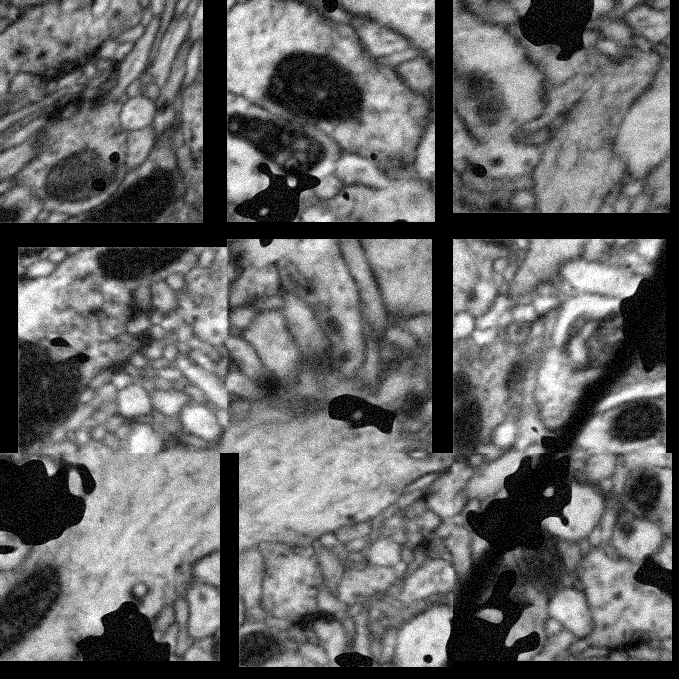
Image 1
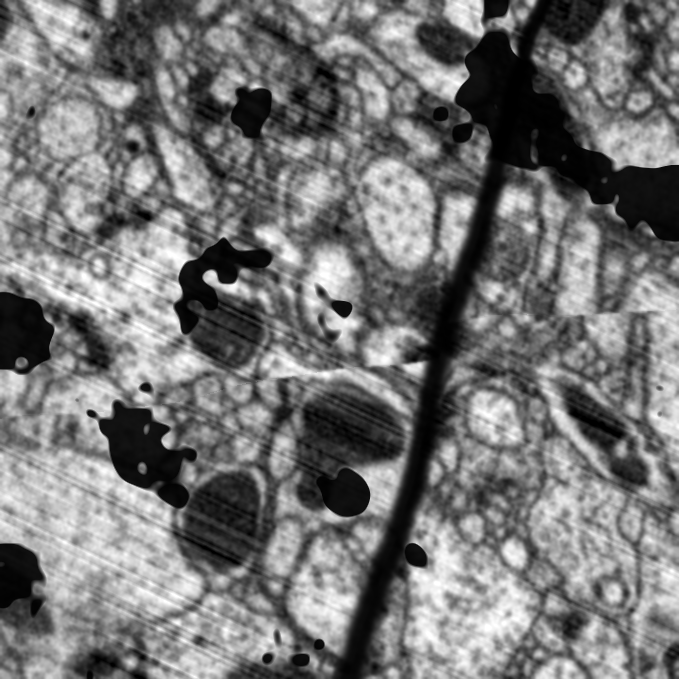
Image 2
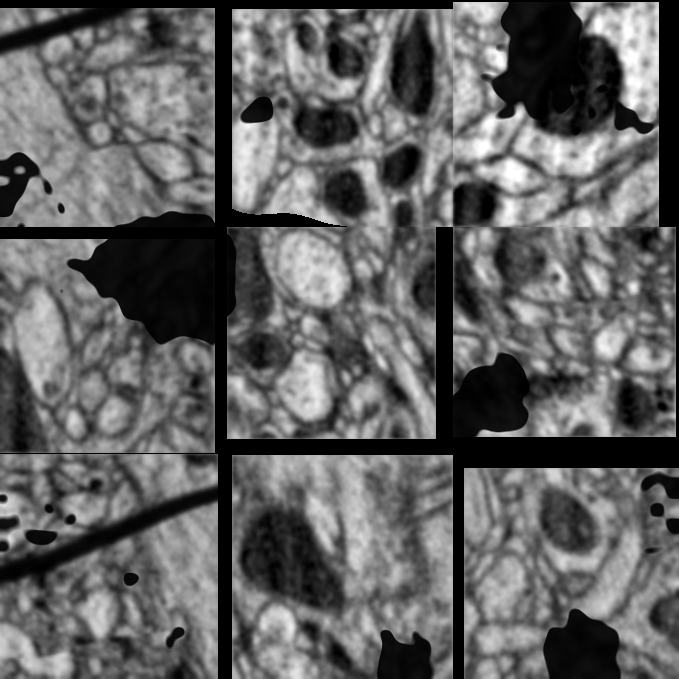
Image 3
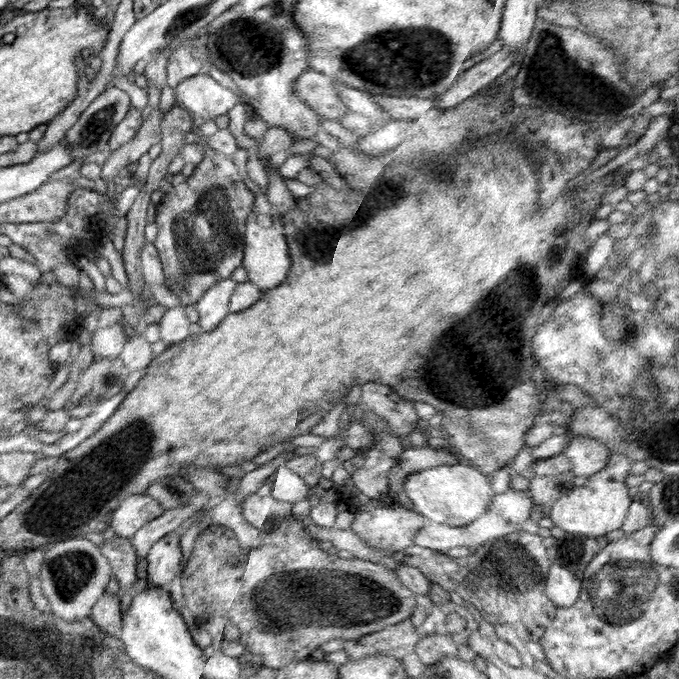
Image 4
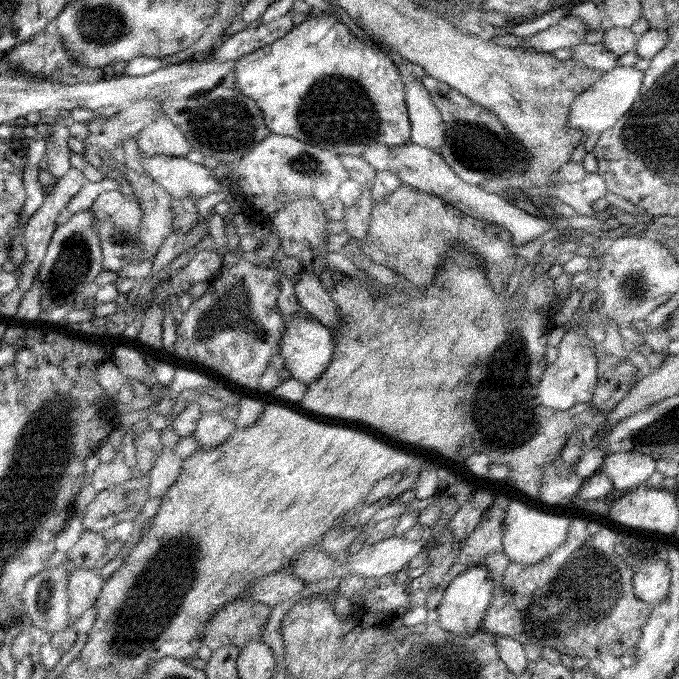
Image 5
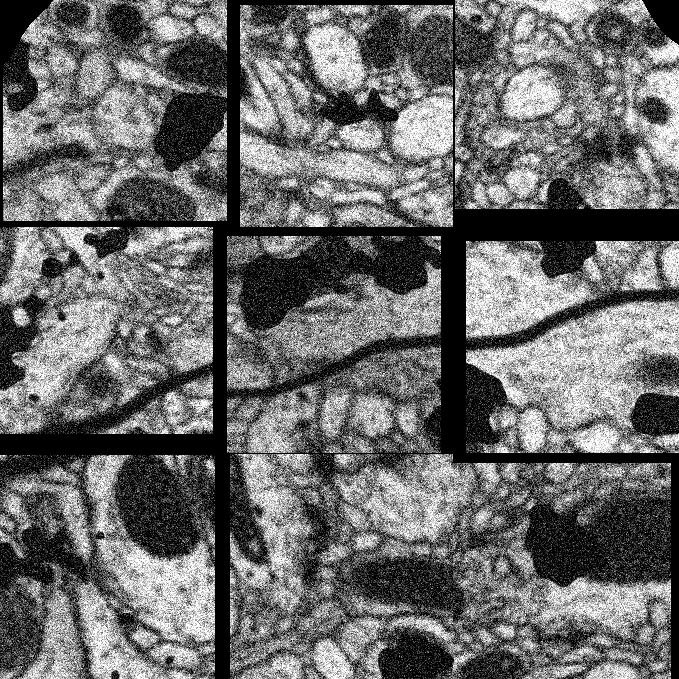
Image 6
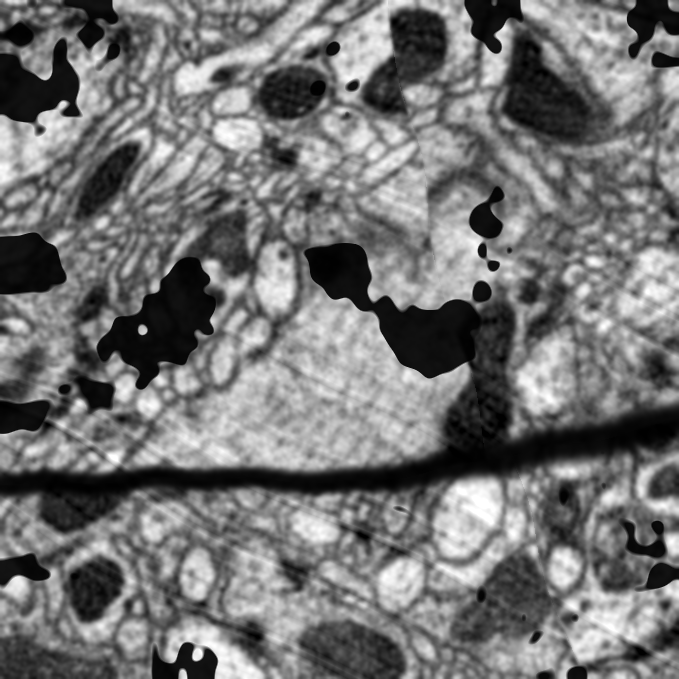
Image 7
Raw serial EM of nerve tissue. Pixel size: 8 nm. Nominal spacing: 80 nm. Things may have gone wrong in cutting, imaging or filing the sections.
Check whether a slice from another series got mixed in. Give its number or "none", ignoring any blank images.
2

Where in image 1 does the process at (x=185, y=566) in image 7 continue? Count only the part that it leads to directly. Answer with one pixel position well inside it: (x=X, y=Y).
(x=208, y=612)

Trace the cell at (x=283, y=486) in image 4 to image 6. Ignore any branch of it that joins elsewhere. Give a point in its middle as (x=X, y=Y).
(x=523, y=181)

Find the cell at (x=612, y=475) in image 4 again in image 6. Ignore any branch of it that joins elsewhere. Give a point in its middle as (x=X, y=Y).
(x=333, y=55)

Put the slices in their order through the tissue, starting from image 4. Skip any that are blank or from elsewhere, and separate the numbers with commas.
4, 7, 5, 3, 6, 1

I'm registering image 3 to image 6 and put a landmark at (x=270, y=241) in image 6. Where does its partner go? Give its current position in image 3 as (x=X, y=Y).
(x=283, y=629)

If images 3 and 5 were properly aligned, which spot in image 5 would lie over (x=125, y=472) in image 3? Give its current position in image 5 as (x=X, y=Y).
(x=208, y=651)

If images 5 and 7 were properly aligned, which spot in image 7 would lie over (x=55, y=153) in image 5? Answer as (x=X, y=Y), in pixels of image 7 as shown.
(x=145, y=67)

